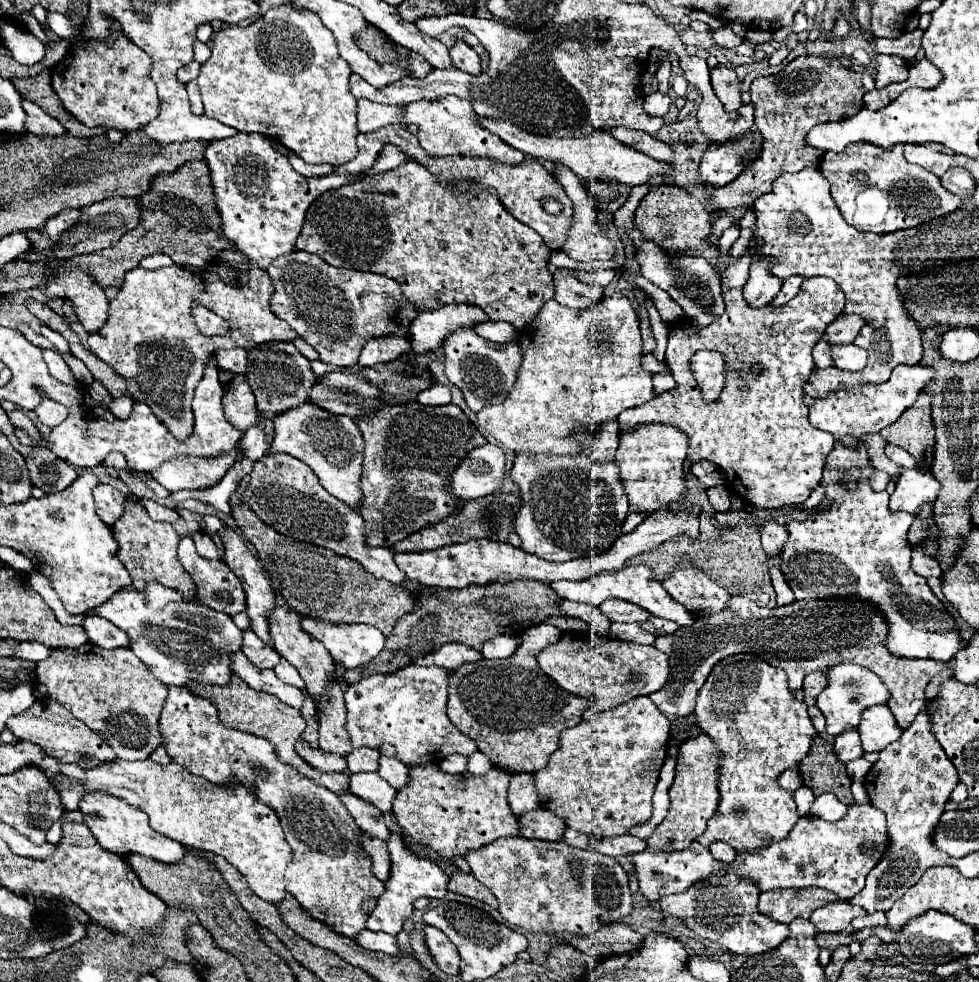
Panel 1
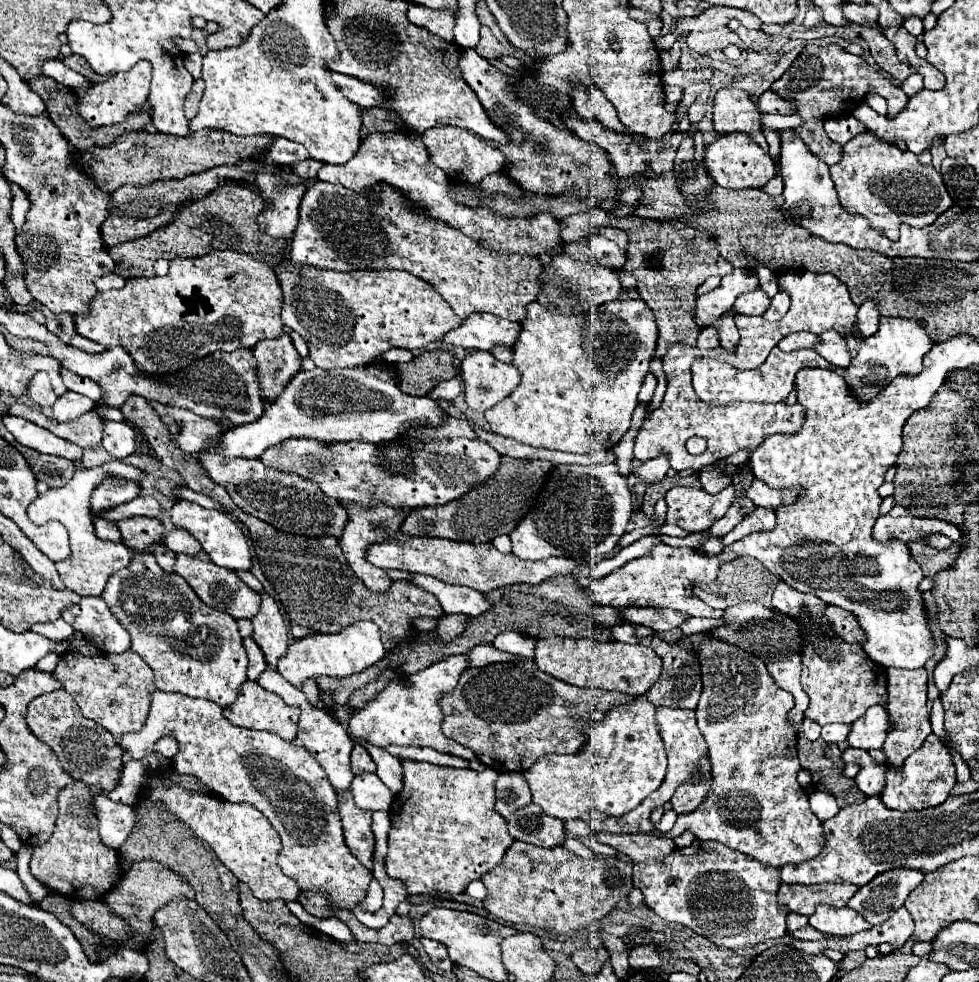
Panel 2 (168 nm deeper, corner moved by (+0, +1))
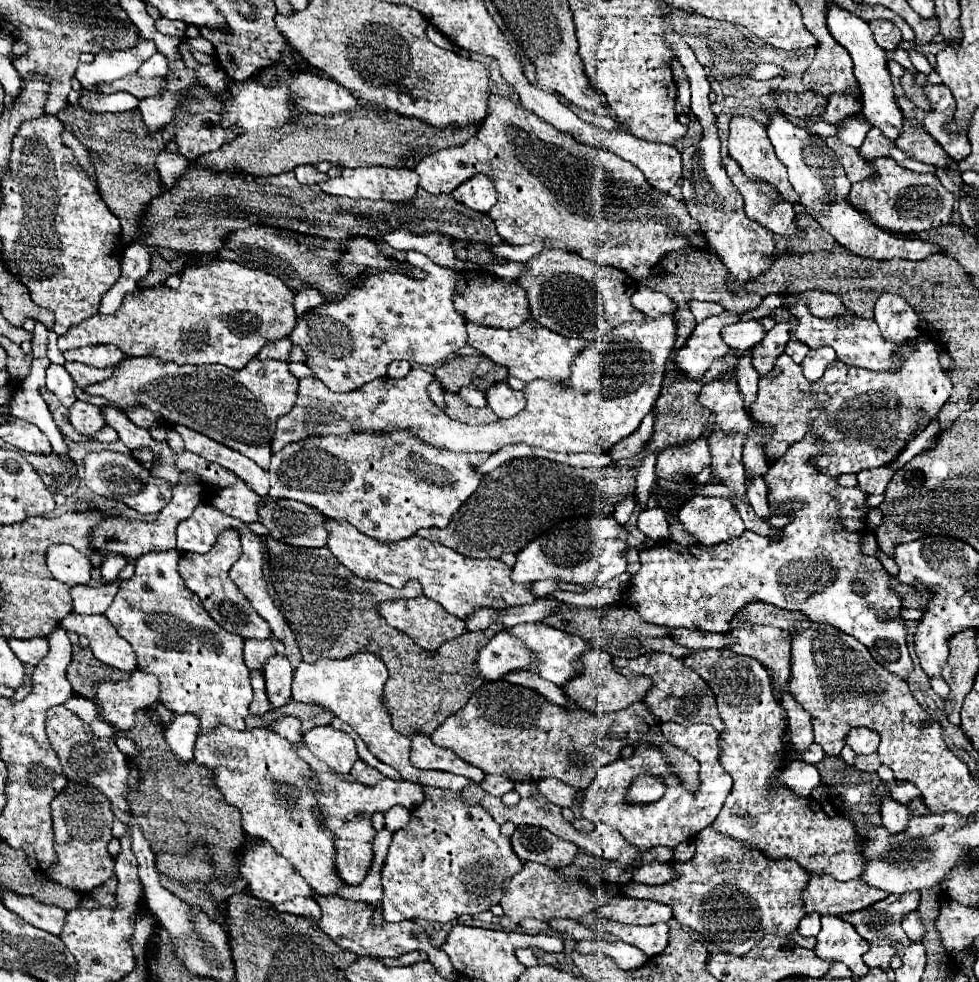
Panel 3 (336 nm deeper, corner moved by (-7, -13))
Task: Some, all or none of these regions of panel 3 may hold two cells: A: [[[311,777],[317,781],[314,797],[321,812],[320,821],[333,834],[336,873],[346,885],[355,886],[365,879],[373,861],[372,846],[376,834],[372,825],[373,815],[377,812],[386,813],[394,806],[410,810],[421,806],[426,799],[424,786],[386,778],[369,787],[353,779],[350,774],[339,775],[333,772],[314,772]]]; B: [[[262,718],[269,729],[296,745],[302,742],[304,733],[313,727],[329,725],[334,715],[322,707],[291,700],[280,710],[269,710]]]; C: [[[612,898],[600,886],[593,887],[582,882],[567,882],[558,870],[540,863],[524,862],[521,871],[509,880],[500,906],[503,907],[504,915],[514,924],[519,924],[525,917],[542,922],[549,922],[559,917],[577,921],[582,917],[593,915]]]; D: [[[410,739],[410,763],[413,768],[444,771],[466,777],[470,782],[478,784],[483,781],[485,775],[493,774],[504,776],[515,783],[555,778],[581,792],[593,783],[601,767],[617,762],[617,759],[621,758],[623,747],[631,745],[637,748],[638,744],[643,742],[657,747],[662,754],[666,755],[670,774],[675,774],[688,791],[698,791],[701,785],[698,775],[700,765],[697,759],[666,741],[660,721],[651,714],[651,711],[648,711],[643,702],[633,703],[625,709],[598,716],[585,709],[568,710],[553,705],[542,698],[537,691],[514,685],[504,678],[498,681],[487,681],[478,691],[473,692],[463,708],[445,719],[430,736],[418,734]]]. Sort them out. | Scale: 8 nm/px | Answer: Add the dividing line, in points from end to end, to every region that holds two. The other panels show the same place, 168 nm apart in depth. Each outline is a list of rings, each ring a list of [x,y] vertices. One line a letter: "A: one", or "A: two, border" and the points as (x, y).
A: one
B: two, border (269, 727), (277, 718), (287, 715), (293, 716), (300, 721), (301, 736)
C: one
D: two, border (430, 736), (436, 744), (449, 748), (486, 774)

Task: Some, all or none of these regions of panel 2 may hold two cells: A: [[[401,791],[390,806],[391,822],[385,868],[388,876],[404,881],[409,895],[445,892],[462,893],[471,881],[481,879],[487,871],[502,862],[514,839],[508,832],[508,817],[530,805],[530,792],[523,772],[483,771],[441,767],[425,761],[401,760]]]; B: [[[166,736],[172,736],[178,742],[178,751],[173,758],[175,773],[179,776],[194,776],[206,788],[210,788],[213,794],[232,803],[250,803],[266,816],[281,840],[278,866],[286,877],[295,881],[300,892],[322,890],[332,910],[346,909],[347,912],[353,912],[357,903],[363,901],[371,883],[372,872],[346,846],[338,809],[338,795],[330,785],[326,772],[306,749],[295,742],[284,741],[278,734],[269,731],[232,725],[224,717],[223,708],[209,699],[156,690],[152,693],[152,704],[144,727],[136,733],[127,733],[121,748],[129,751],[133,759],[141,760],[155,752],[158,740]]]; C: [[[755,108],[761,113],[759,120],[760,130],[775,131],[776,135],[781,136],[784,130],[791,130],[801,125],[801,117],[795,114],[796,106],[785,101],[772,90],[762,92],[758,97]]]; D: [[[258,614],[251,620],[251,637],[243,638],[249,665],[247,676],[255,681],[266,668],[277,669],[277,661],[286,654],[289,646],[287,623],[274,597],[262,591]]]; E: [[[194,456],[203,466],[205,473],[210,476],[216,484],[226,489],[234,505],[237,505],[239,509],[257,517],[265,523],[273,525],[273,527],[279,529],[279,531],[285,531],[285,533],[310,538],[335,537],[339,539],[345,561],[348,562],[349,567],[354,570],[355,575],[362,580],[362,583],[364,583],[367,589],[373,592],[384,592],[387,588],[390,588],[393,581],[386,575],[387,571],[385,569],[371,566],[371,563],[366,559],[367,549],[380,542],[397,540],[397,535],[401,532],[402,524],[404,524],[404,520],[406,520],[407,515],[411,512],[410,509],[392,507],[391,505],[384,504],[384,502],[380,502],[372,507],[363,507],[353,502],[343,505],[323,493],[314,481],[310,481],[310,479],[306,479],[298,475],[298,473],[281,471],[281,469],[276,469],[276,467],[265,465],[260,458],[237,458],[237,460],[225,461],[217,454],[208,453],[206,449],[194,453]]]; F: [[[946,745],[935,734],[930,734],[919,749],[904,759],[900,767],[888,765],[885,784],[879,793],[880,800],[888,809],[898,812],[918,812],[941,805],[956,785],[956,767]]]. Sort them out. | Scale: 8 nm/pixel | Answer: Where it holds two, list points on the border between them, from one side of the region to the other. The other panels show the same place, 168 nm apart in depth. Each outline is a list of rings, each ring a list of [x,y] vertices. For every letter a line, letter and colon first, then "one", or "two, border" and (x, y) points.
A: two, border (499, 774), (494, 784), (494, 808), (507, 819)
B: one
C: two, border (761, 114), (778, 114), (794, 114)
D: two, border (251, 635), (251, 638), (263, 653), (268, 667)
E: two, border (344, 505), (343, 508), (347, 514), (347, 520), (339, 539)
F: one

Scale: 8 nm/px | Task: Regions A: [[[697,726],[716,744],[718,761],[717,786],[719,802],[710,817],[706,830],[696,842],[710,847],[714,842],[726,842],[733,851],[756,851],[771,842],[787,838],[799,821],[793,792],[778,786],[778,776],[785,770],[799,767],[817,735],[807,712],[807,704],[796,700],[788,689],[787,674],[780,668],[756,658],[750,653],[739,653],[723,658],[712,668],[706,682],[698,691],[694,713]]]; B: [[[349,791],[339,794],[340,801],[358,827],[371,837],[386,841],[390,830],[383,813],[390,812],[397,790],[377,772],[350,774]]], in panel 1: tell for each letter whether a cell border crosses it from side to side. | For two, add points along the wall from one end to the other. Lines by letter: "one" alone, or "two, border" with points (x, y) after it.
A: one
B: two, border (348, 792), (367, 801), (382, 813)

